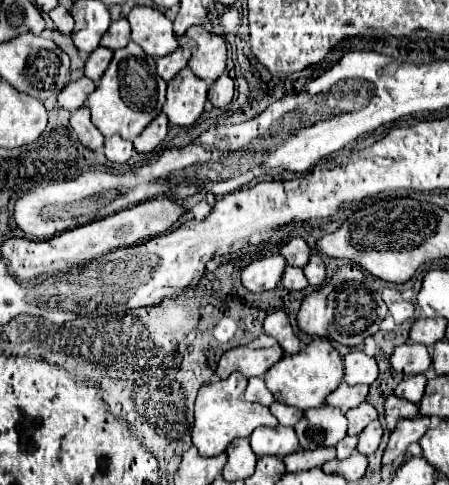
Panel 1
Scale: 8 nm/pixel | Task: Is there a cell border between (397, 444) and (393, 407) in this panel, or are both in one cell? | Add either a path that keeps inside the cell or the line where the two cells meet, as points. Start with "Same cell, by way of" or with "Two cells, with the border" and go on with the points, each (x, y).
Two cells, with the border (392, 429), (396, 427), (396, 424), (399, 421), (401, 421), (401, 419), (416, 418), (416, 416), (418, 416), (419, 413)

